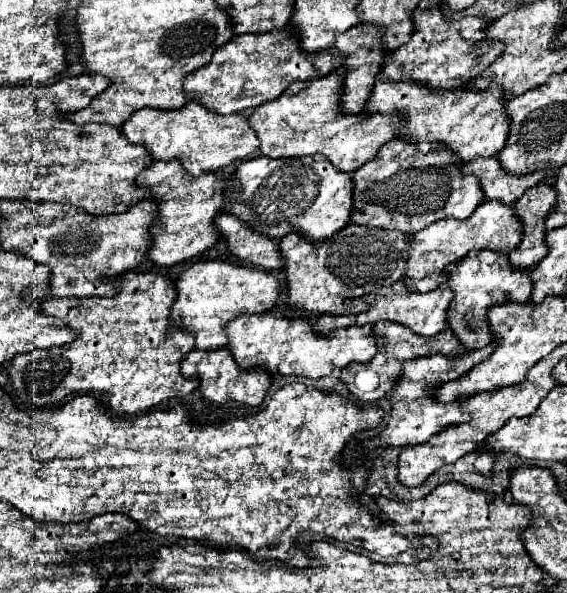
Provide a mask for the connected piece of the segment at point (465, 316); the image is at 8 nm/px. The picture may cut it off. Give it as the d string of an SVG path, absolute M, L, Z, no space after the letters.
M488 249L474 251L466 255L466 259L454 263L454 267L450 267L450 275L446 277L446 285L454 293L454 299L448 307L448 327L468 351L480 349L492 341L492 333L486 327L488 307L504 303L528 303L532 291L528 271L514 271L504 253L494 253Z

